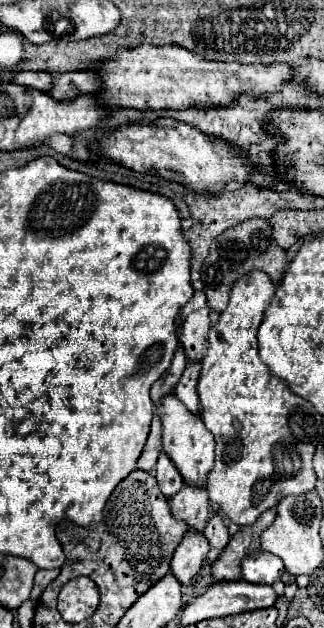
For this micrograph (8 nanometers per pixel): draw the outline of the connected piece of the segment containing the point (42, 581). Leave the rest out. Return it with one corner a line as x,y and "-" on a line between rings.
37,570
35,574
35,586
33,586
33,592
31,592
31,598
37,602
41,598
41,592
47,588
47,584
57,578
59,570

